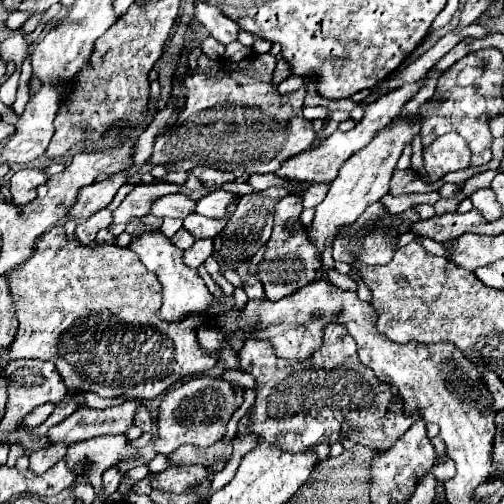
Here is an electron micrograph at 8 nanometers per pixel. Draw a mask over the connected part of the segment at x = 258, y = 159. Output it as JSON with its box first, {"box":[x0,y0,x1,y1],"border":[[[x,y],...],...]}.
{"box":[152,54,316,174],"border":[[[252,54],[240,62],[226,58],[198,58],[198,70],[184,76],[186,104],[174,128],[158,136],[152,162],[192,170],[196,164],[206,164],[224,172],[266,174],[276,172],[280,164],[308,150],[316,132],[312,122],[302,116],[302,100],[306,88],[290,94],[278,94],[272,86],[276,58],[272,54]]]}

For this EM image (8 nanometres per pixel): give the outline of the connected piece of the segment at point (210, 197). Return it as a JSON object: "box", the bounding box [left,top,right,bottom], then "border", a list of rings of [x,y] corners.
{"box":[194,190,236,218],"border":[[[216,190],[206,194],[204,198],[198,198],[194,202],[194,212],[208,216],[208,218],[224,218],[226,216],[226,206],[228,202],[234,200],[236,194],[232,192],[224,192],[224,190]]]}

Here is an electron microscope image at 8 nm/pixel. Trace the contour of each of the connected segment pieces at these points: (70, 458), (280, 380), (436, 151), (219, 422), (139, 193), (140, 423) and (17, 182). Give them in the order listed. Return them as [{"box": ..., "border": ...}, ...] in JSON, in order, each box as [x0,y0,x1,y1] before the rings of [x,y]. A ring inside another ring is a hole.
[{"box":[64,434,136,494],"border":[[[118,434],[118,436],[98,436],[84,442],[76,442],[68,448],[64,460],[78,474],[86,474],[88,482],[94,486],[98,494],[102,490],[102,472],[132,456],[136,456],[136,448],[130,444],[126,434]],[[82,462],[90,462],[92,466],[84,470],[80,466]]]},{"box":[240,324,420,452],"border":[[[328,324],[324,330],[322,348],[316,350],[306,360],[282,360],[274,354],[274,348],[266,340],[246,340],[240,356],[240,368],[256,378],[256,402],[250,412],[250,434],[258,436],[258,444],[268,442],[270,446],[282,448],[284,452],[302,452],[320,442],[334,444],[340,436],[340,426],[344,420],[350,422],[348,438],[364,444],[372,450],[384,450],[394,444],[420,416],[406,416],[402,412],[402,400],[396,402],[390,386],[380,382],[372,370],[364,368],[356,354],[356,344],[342,324]]]},{"box":[424,134,470,182],"border":[[[444,134],[424,150],[424,164],[432,182],[440,180],[444,174],[468,168],[470,150],[468,144],[458,134]]]},{"box":[154,378,238,454],"border":[[[192,378],[182,382],[174,390],[170,390],[162,404],[158,416],[158,430],[154,448],[158,454],[172,454],[182,444],[192,444],[198,448],[206,448],[218,442],[226,434],[226,424],[230,416],[236,412],[238,404],[234,400],[234,386],[224,378]]]},{"box":[112,182,180,224],"border":[[[152,182],[152,184],[136,184],[130,194],[120,202],[120,206],[112,212],[112,222],[114,224],[124,224],[132,216],[146,216],[150,210],[150,202],[156,196],[162,194],[178,193],[180,187],[175,184],[164,182]]]},{"box":[134,405,153,432],"border":[[[141,405],[134,417],[135,425],[143,432],[150,432],[153,428],[153,419],[147,407]]]},{"box":[10,170,46,204],"border":[[[18,170],[10,178],[10,194],[14,204],[28,204],[36,198],[36,186],[46,182],[46,174],[42,170]]]}]

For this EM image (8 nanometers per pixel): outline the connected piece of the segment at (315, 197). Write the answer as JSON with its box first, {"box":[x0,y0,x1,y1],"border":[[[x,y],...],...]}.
{"box":[302,184,328,208],"border":[[[314,184],[314,186],[306,188],[306,190],[302,190],[302,194],[304,194],[304,202],[302,204],[304,204],[304,208],[318,206],[324,200],[326,192],[328,192],[328,184]]]}

